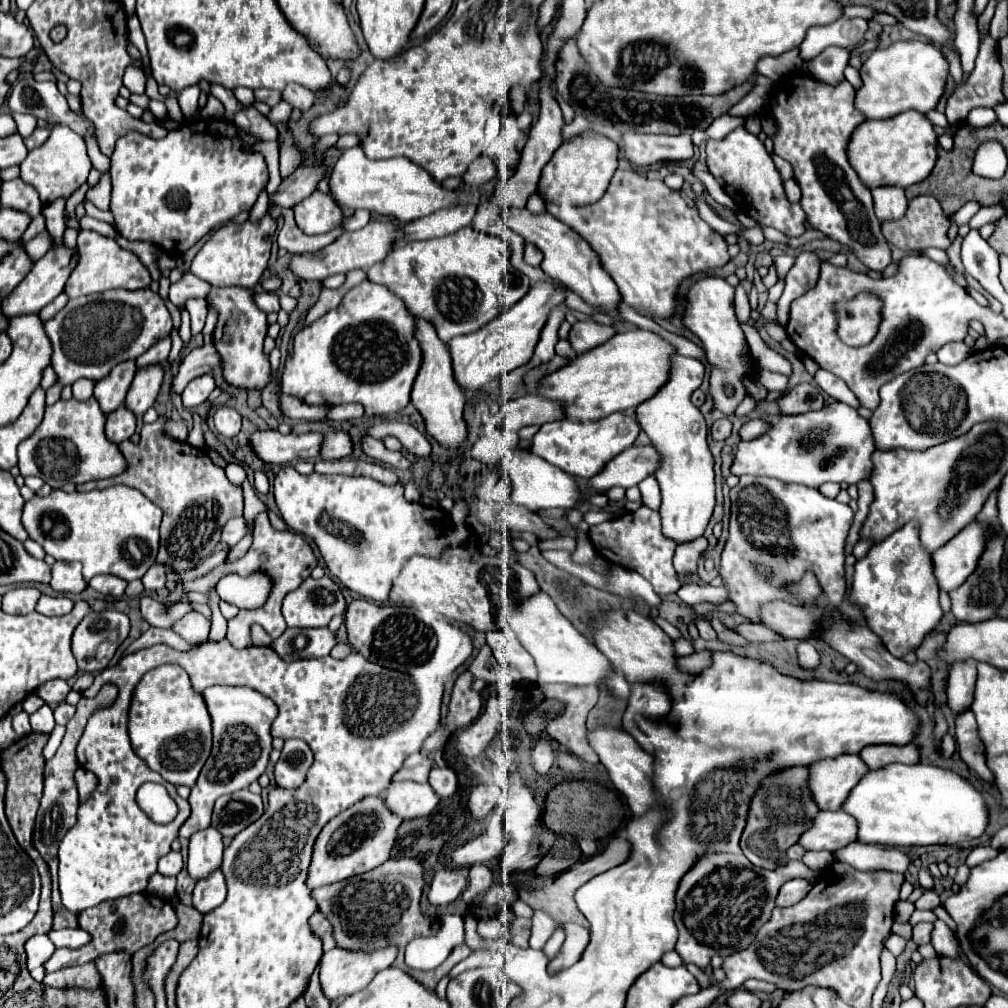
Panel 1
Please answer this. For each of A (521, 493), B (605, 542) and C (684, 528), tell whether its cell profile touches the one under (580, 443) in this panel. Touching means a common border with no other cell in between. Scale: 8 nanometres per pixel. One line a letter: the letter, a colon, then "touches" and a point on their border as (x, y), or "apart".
A: touches (554, 465)
B: apart
C: touches (638, 422)

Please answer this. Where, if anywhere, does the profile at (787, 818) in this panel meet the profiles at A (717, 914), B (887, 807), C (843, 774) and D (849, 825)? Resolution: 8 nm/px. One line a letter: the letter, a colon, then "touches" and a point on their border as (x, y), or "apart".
A: touches (759, 866)
B: apart
C: touches (812, 790)
D: touches (810, 827)

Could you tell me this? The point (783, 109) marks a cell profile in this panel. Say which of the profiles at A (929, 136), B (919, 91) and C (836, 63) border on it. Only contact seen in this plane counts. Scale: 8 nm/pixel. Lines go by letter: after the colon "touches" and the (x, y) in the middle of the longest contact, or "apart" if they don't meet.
A: touches (849, 158)
B: touches (857, 106)
C: touches (823, 81)

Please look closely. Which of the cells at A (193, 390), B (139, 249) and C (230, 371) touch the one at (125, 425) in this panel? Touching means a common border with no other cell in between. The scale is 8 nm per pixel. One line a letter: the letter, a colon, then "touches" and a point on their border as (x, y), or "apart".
A: apart
B: apart
C: apart

